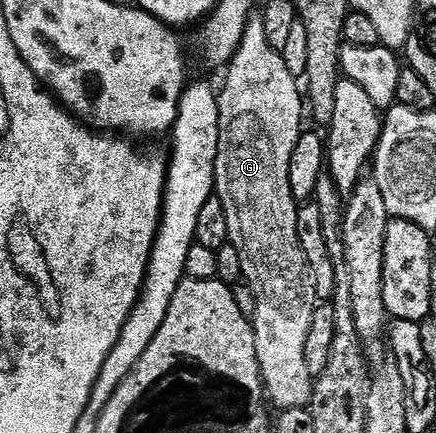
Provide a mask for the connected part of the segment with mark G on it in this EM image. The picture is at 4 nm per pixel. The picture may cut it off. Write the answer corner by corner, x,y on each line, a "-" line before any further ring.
260,16
249,19
243,40
232,62
228,63
228,70
225,87
220,87
217,99
219,156
215,160
215,194
223,200
223,212
227,212
229,245
239,252
244,281
249,283
251,292
255,292
257,307
251,315
251,321
261,381
268,401
272,405
274,402
278,411
308,407
313,397
315,375
307,368
307,332
311,332
311,320
319,299
313,269
309,267
303,244
299,240
299,203
291,192
291,152
295,152
295,144
299,144
299,136
303,133
303,90
298,79
287,72
281,51
267,44
267,28
263,28

